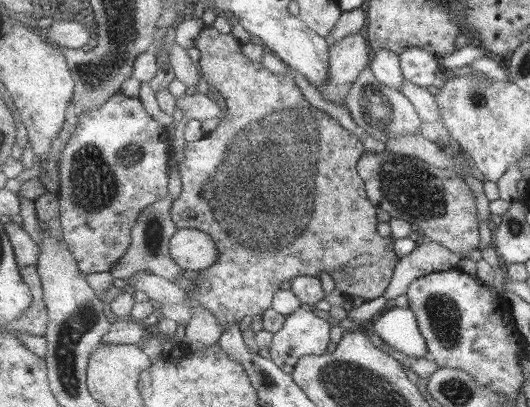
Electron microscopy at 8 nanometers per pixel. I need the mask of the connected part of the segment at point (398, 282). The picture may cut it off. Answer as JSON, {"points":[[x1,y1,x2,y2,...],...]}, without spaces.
{"points":[[422,240,411,255,400,259,388,291,383,297,395,300,401,295,406,295,413,281,433,272,456,269,461,258,459,254,451,252,437,242]]}

